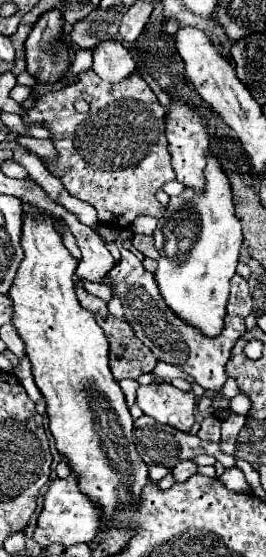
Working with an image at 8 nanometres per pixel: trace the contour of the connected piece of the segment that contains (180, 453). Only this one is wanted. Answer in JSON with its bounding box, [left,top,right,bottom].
[134,415,236,469]

